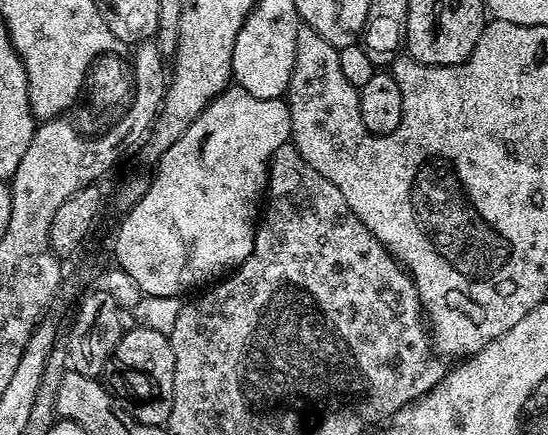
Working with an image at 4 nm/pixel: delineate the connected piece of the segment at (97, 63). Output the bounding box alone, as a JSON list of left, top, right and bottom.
[70,40,140,144]

